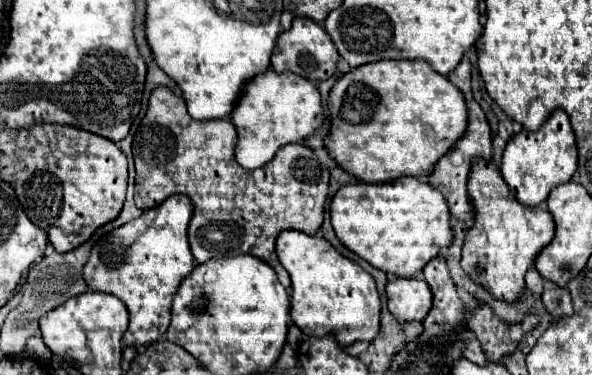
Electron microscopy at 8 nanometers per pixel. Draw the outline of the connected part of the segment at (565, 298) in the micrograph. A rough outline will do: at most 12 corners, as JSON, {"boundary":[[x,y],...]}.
{"boundary":[[551,281],[543,285],[543,305],[553,317],[573,315],[571,295]]}

